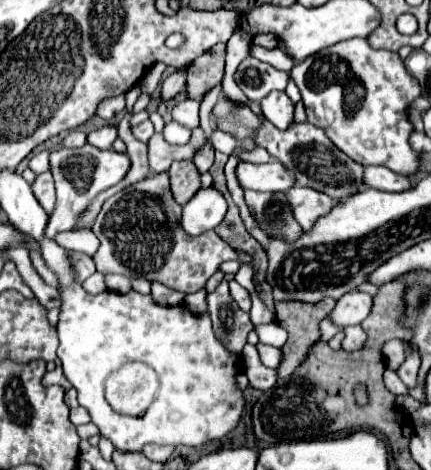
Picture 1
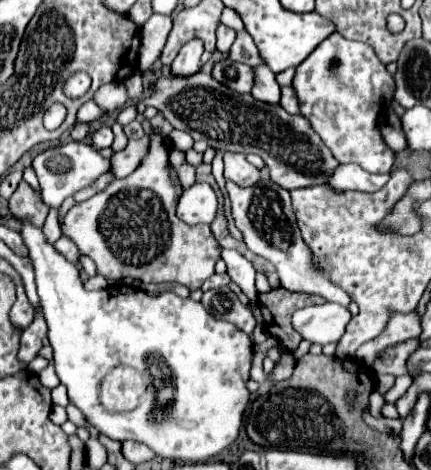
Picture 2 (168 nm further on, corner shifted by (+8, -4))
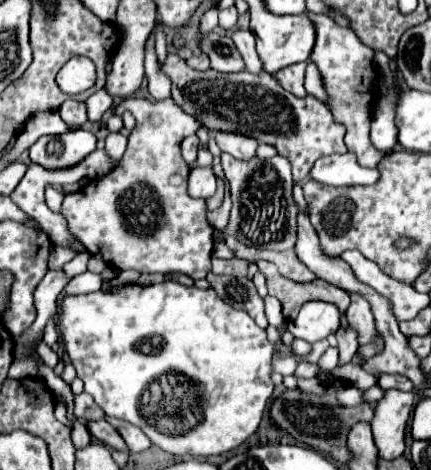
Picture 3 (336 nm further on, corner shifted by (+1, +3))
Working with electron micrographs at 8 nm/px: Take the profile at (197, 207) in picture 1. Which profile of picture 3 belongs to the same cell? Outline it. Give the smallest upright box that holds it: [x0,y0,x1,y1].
[189,166,217,200]

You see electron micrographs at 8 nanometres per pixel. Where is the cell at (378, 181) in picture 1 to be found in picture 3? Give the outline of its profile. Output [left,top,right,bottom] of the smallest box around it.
[311,152,379,186]

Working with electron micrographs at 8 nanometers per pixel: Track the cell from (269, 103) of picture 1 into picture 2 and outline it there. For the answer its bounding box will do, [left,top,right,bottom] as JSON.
[252,65,280,105]

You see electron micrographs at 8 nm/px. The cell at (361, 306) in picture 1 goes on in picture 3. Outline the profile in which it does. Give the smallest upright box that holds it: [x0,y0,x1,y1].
[289,302,341,344]

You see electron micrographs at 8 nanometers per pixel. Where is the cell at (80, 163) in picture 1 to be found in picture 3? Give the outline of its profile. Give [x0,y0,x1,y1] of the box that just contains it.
[29,128,97,170]

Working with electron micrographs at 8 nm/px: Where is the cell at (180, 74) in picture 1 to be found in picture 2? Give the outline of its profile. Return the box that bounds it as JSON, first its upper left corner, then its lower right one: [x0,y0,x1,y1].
[170,39,204,75]

